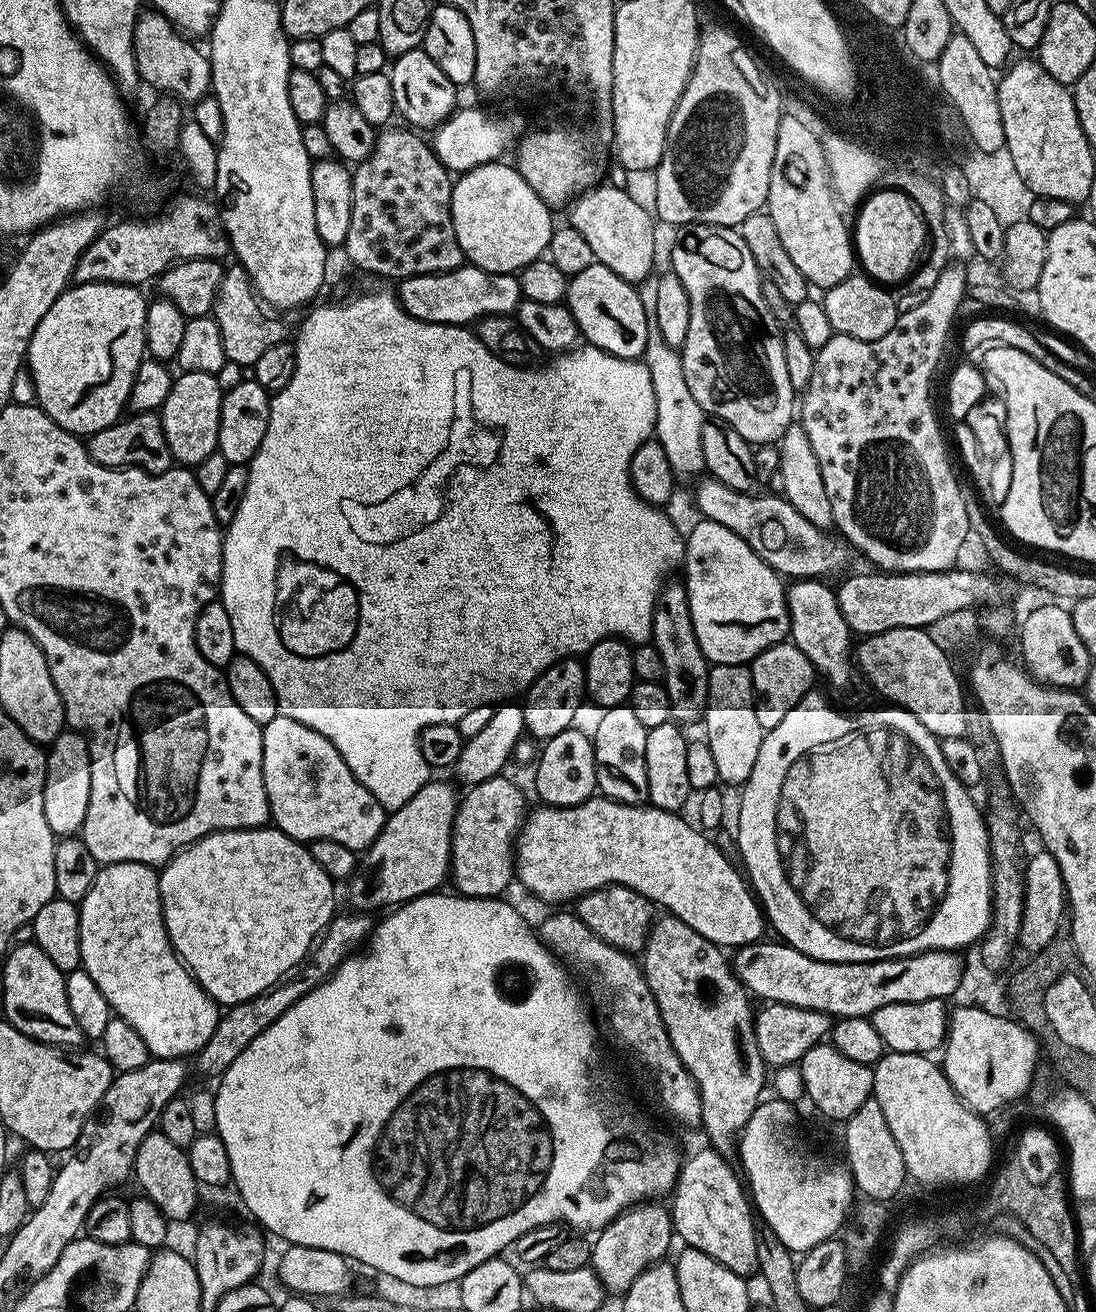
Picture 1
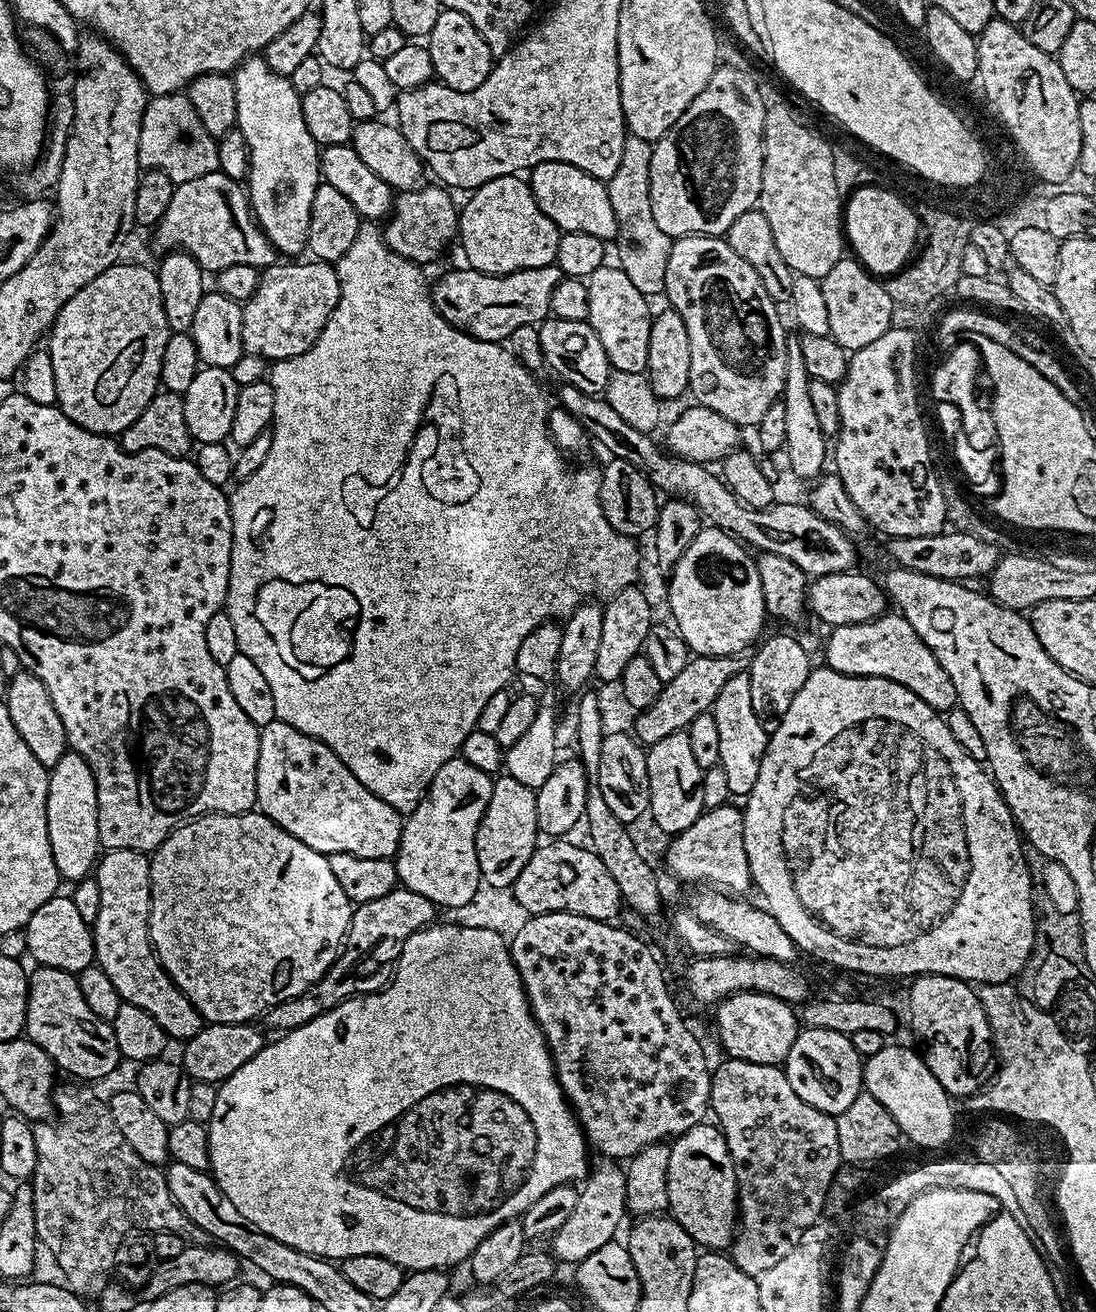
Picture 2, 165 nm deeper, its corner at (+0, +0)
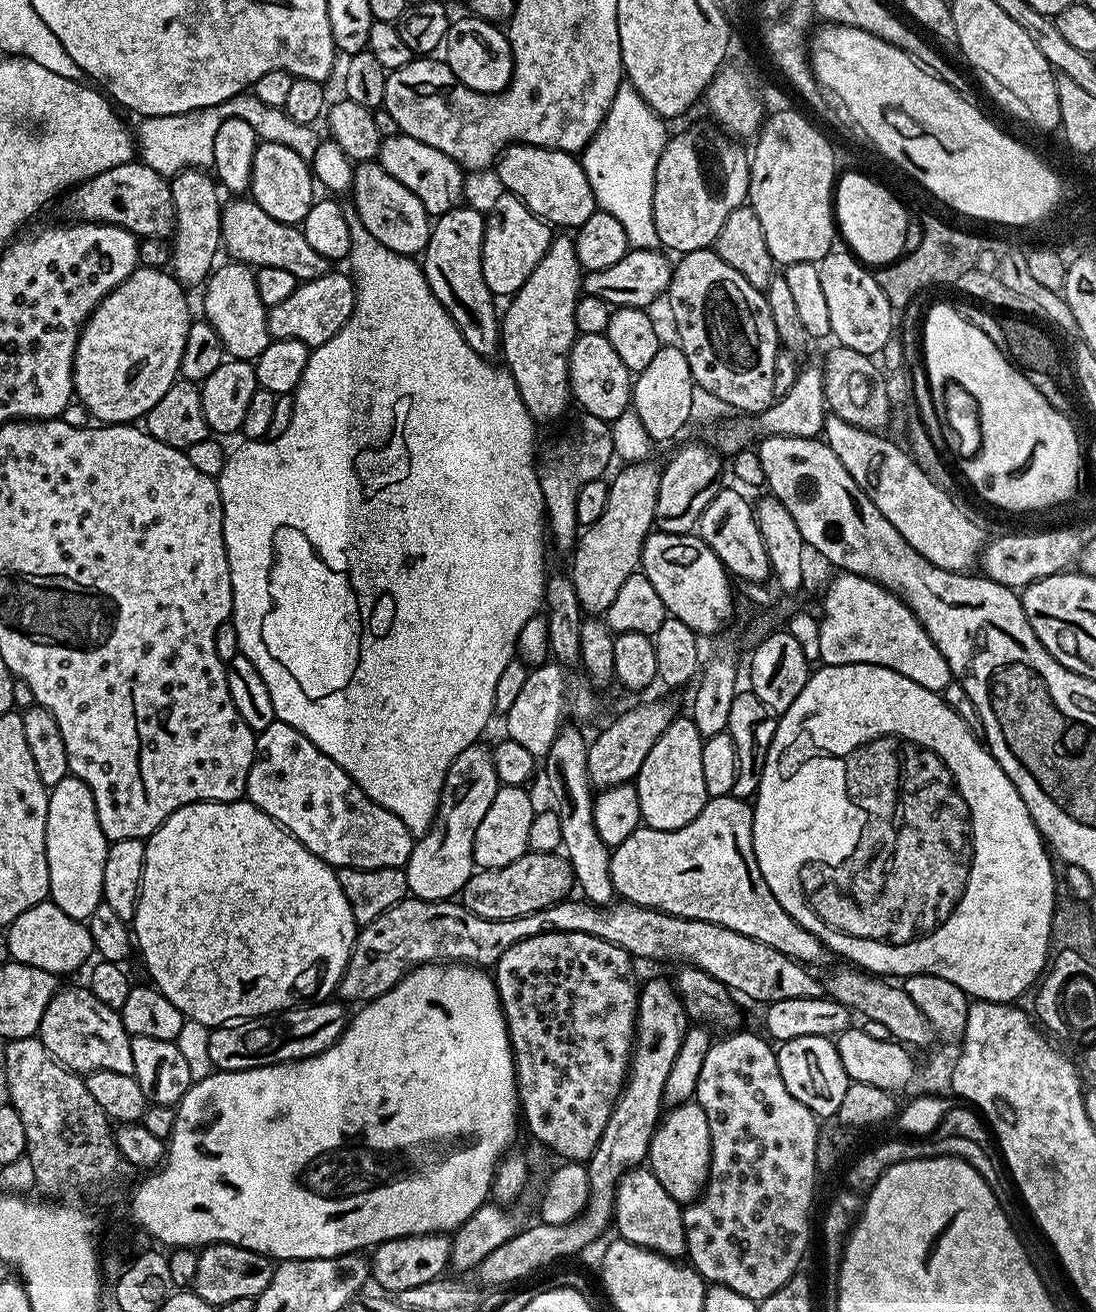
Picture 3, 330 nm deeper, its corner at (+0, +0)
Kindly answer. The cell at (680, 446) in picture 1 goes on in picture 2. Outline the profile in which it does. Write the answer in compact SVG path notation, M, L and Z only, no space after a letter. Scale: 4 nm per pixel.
M631 134L624 137L622 162L614 178L606 183L610 194L610 206L614 206L616 239L614 247L620 255L618 266L638 286L638 290L649 298L663 293L666 282L666 262L670 258L673 237L662 234L658 222L654 222L654 210L650 210L650 158L652 144Z

